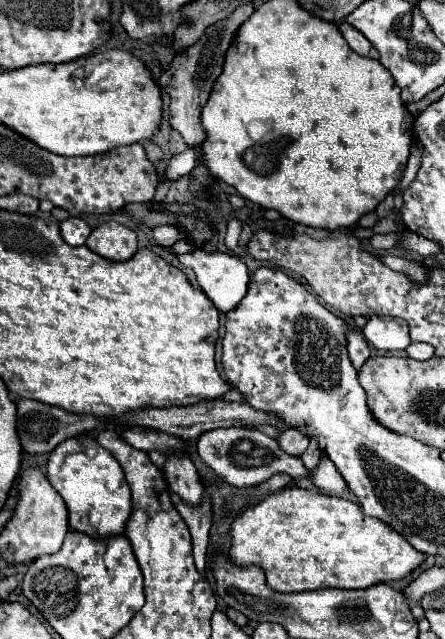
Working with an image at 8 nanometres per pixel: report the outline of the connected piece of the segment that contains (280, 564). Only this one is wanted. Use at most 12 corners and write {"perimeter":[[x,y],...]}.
{"perimeter":[[287,487],[231,523],[279,593],[403,579],[425,555],[359,503]]}

